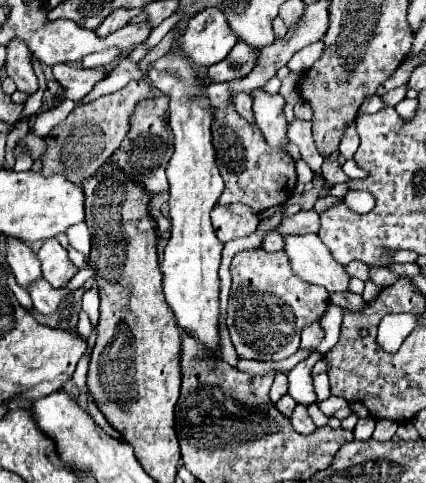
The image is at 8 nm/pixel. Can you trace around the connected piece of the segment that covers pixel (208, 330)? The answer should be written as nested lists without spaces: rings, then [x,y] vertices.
[[[166,53],[158,61],[154,61],[148,71],[140,71],[136,63],[122,59],[118,67],[106,81],[98,81],[94,89],[84,97],[94,101],[102,95],[122,89],[128,81],[138,77],[150,77],[154,87],[160,89],[164,95],[170,97],[170,127],[174,131],[174,155],[166,167],[166,175],[170,181],[170,239],[164,249],[164,257],[160,263],[160,271],[164,275],[164,295],[168,305],[172,307],[178,325],[194,333],[210,351],[212,355],[220,355],[218,347],[218,267],[222,259],[224,245],[216,239],[214,227],[210,223],[210,211],[214,209],[224,181],[218,173],[212,135],[210,135],[210,121],[212,113],[210,107],[200,101],[202,81],[196,77],[192,63],[182,53]]]

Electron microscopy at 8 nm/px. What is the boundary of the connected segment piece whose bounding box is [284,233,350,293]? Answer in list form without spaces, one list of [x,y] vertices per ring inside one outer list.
[[[284,235],[284,253],[300,279],[322,285],[330,293],[348,289],[350,275],[332,259],[318,235]]]

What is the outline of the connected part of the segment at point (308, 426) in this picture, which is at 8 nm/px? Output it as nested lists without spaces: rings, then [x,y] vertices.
[[[296,405],[294,407],[292,417],[290,417],[290,423],[302,435],[308,435],[308,433],[312,433],[312,429],[316,429],[316,425],[312,423],[312,419],[306,413],[306,405]]]

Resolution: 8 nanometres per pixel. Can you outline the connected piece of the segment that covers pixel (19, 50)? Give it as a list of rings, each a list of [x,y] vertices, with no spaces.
[[[14,37],[6,45],[6,75],[16,83],[20,91],[34,93],[38,89],[36,75],[32,69],[32,53],[24,41]]]

